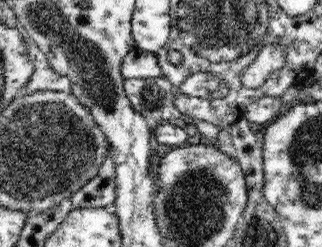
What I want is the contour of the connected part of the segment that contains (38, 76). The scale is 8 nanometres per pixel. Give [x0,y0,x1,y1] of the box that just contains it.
[22,39,72,94]

